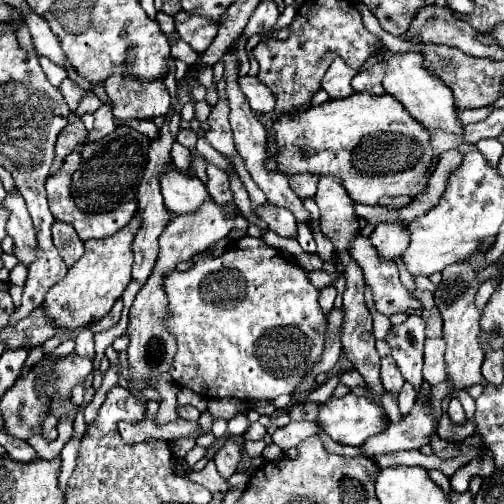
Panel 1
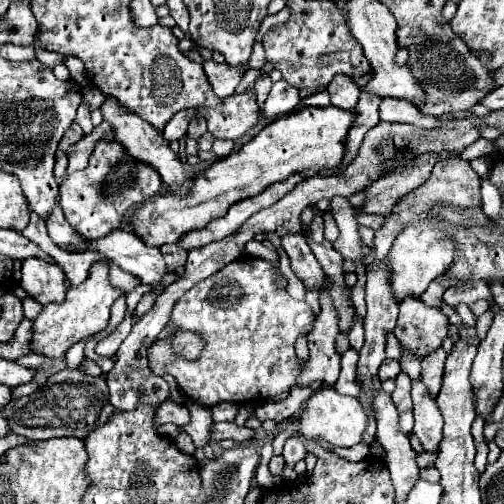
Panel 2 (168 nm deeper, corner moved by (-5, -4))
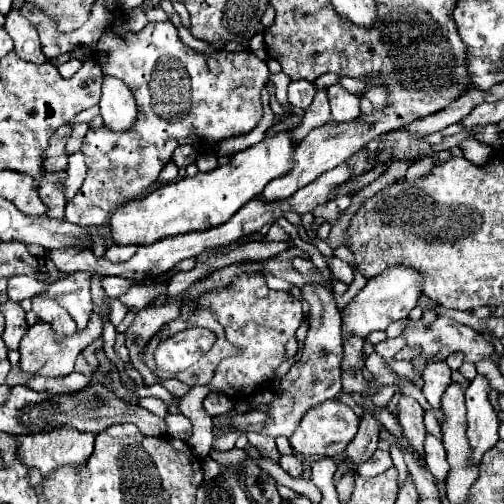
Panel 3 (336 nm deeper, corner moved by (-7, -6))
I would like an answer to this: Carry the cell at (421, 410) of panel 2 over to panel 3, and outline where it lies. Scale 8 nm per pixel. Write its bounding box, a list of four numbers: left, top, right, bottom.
[425,434,447,482]

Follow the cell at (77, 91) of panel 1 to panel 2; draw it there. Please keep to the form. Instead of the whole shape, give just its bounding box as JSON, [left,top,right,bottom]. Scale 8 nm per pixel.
[75,100,93,134]

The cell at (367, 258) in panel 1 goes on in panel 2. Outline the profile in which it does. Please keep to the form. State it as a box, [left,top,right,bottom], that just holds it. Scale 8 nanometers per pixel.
[395,298,447,356]

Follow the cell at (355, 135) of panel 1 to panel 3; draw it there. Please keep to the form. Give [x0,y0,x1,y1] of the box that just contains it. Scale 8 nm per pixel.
[109,132,295,246]

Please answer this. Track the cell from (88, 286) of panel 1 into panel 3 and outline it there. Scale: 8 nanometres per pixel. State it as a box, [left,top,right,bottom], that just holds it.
[19,306,109,378]

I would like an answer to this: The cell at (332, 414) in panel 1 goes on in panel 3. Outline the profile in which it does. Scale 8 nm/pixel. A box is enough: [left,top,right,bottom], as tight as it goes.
[289,398,359,456]

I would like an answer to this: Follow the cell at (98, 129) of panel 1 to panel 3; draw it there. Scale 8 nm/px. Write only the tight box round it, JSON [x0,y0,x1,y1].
[63,152,87,200]

